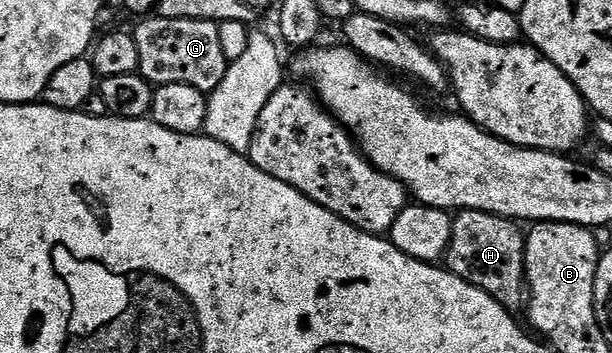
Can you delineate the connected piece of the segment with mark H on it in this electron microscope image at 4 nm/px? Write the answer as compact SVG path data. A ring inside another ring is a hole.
M462 210L453 217L450 248L444 257L449 271L455 272L464 282L492 294L500 306L515 314L528 300L526 286L526 237L515 221L505 216L493 216L490 212Z

